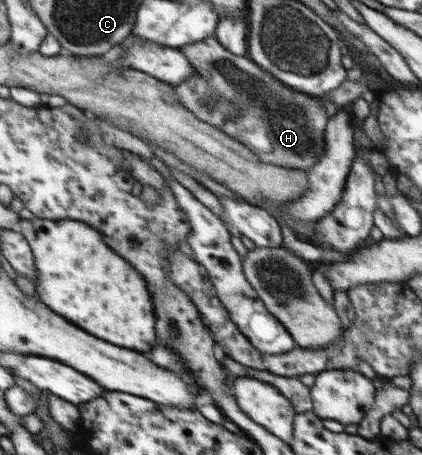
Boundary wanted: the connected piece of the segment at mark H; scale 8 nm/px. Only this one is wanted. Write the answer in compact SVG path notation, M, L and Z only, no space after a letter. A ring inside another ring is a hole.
M214 35L178 50L187 56L189 63L207 80L207 84L215 92L219 92L219 100L227 98L231 106L239 106L243 102L244 112L223 124L221 129L242 142L251 153L257 155L259 161L306 171L313 168L315 162L325 154L324 132L327 114L325 108L317 106L315 98L311 98L311 95L292 90L277 81L277 78L269 72L263 72L259 65L247 56L231 54L219 44Z

